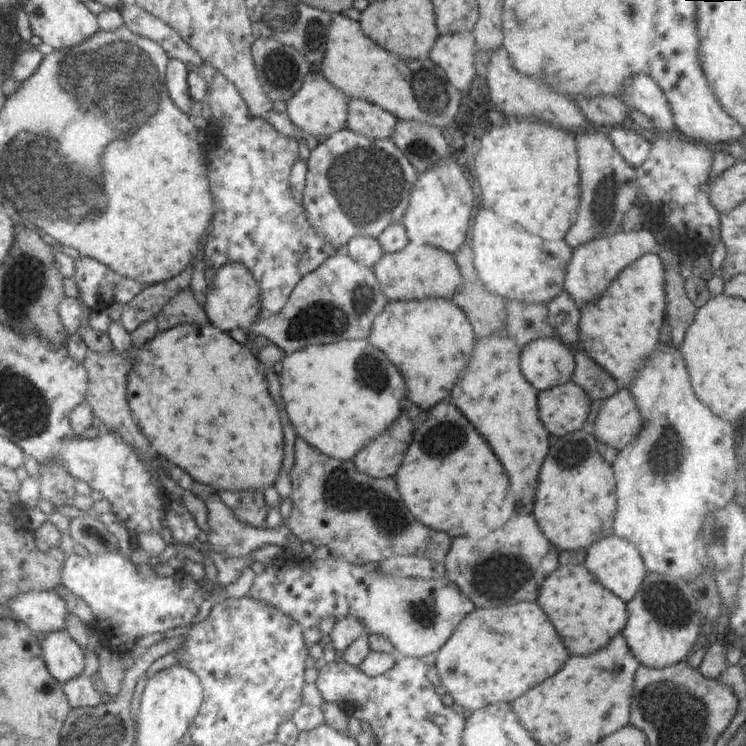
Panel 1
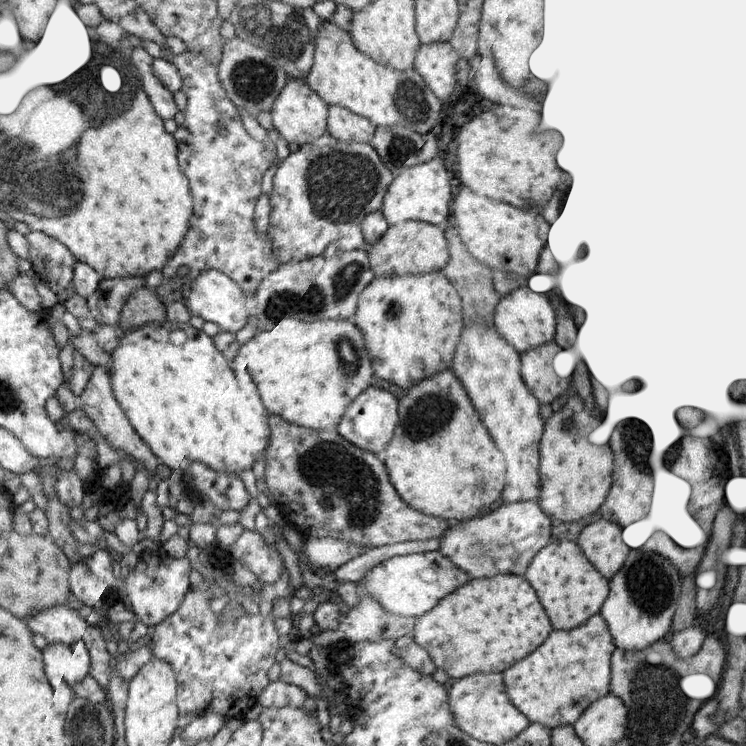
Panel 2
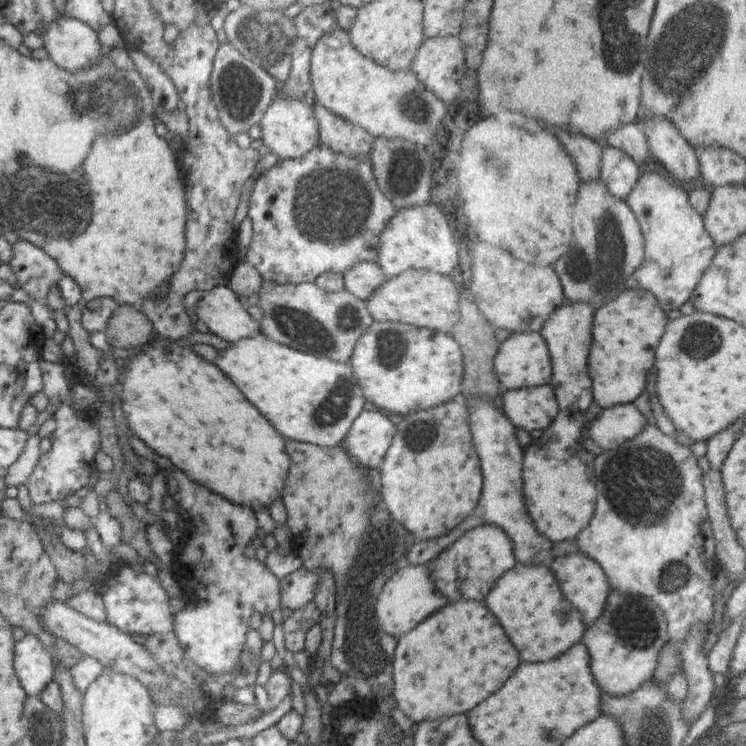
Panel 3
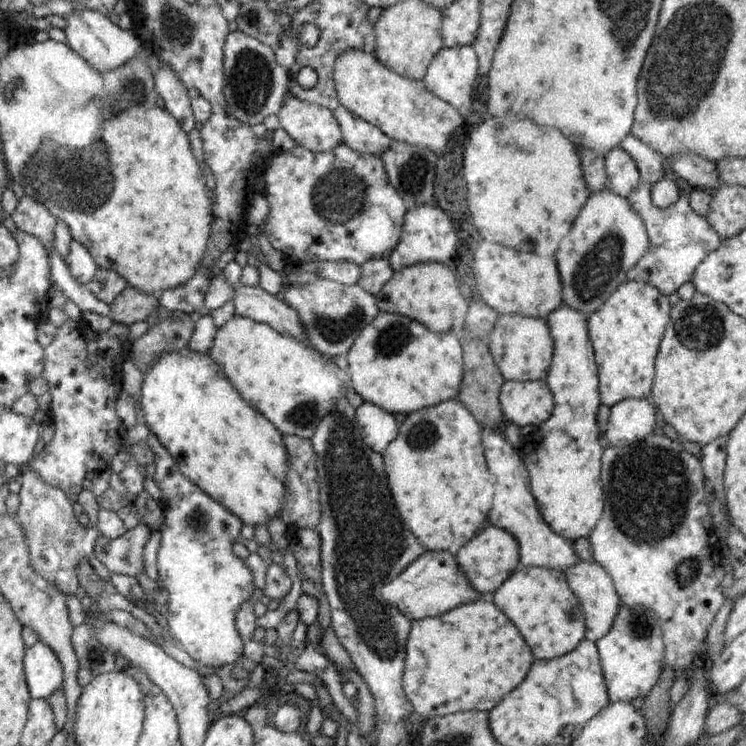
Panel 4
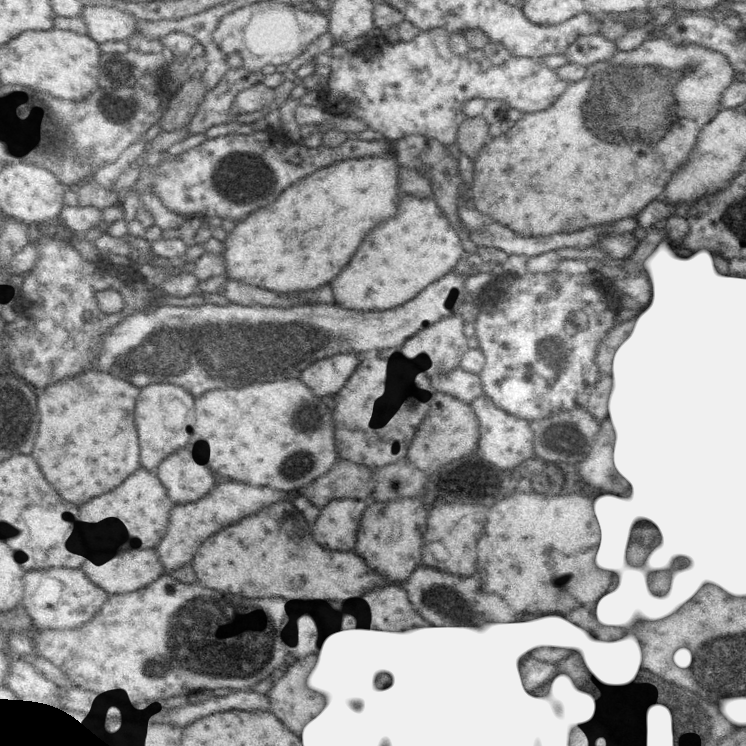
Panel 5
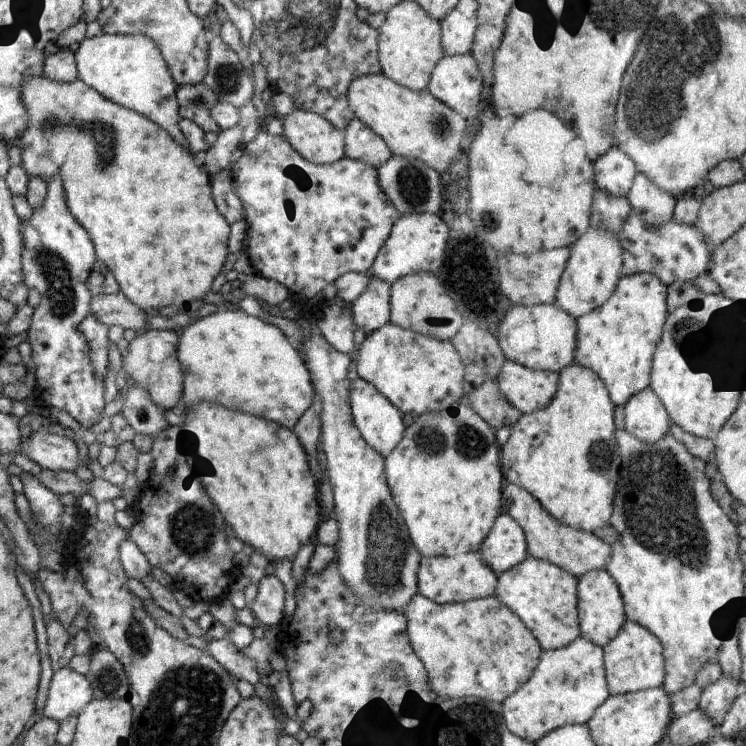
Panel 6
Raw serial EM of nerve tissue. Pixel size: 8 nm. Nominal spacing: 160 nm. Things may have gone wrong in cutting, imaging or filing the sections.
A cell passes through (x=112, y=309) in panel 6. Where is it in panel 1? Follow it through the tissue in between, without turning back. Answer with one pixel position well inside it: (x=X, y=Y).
(x=183, y=308)

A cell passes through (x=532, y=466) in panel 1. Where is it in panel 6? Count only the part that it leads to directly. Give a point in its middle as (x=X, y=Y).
(x=578, y=553)

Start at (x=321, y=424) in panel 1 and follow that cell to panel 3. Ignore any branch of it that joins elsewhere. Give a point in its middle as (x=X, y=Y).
(x=308, y=398)

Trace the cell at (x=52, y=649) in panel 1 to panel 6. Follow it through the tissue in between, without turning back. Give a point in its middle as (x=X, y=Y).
(x=69, y=693)

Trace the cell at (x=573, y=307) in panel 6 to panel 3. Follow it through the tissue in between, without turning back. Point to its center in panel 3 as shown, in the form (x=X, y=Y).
(x=606, y=243)

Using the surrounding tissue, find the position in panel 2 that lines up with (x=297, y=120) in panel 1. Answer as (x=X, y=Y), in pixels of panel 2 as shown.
(x=277, y=116)

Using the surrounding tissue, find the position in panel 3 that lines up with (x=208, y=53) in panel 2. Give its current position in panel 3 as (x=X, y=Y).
(x=206, y=59)

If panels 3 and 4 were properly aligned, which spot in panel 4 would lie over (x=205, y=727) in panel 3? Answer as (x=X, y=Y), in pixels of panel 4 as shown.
(x=203, y=711)

